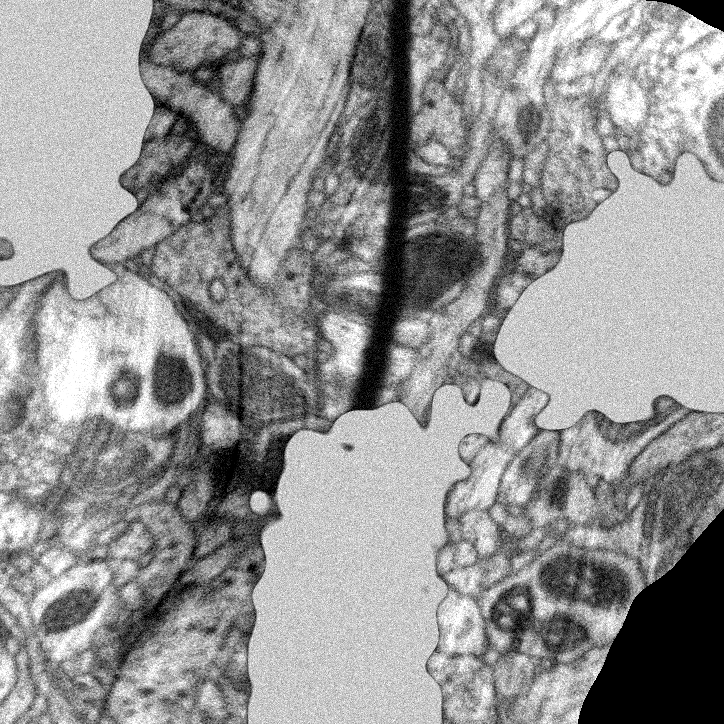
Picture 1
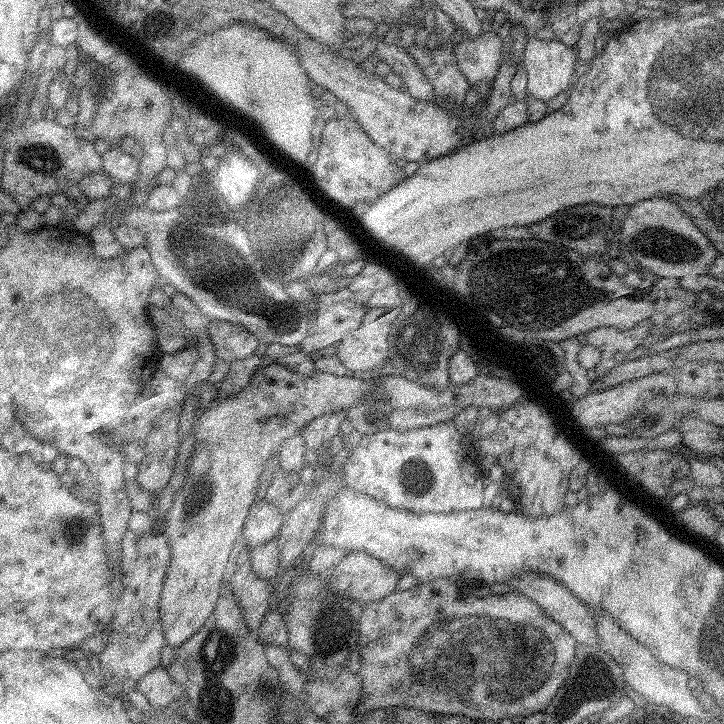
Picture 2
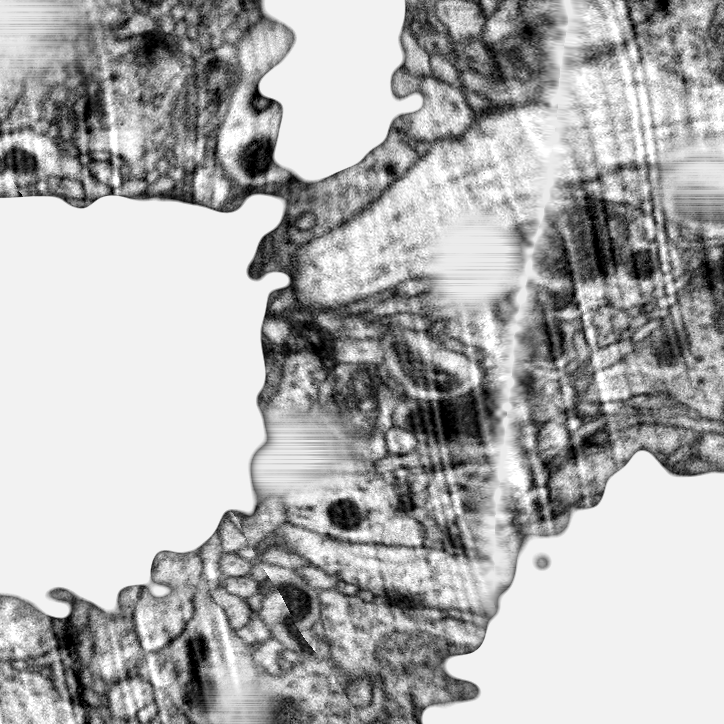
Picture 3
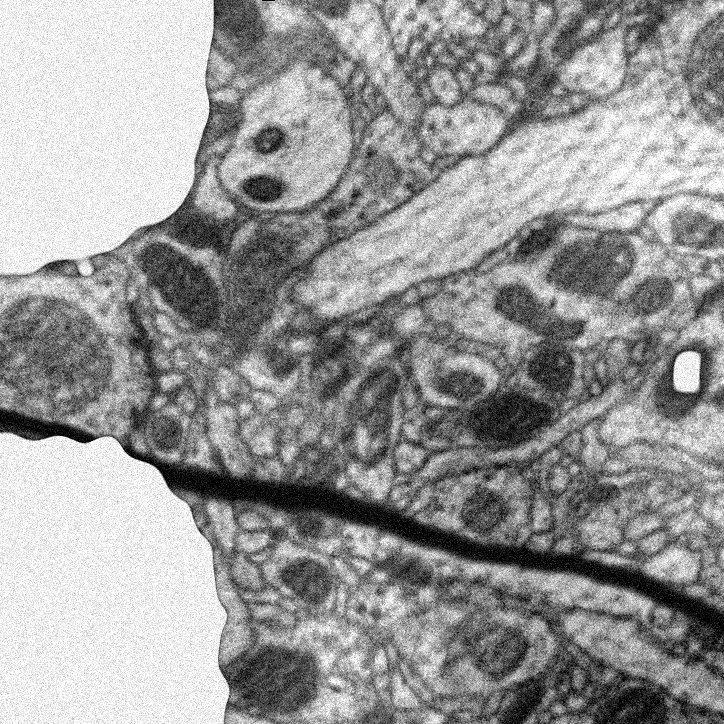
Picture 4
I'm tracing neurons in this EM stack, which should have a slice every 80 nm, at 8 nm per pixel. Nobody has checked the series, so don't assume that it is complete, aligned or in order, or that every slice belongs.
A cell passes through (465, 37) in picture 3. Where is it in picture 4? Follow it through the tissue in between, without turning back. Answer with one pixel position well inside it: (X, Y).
(410, 5)

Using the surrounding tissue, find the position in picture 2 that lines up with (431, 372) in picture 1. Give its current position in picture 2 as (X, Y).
(432, 399)

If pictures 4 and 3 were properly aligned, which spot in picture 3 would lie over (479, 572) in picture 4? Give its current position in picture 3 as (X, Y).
(467, 603)

